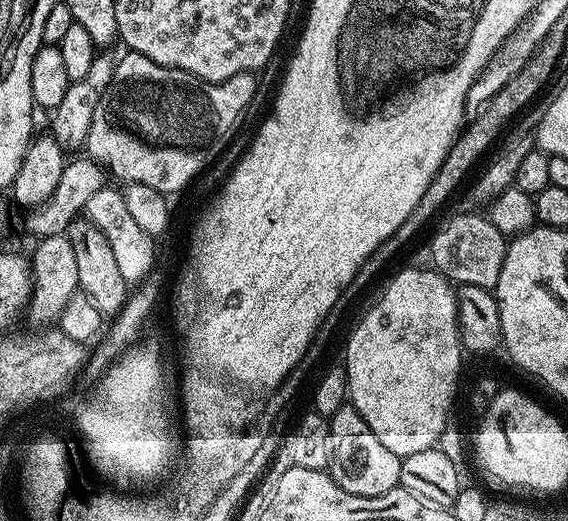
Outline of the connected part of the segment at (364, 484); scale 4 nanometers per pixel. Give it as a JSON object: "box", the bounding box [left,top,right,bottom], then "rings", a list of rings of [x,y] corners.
{"box":[329,403,402,497],"rings":[[[344,403],[329,419],[329,447],[331,448],[331,464],[329,472],[332,479],[345,491],[362,497],[385,495],[389,491],[400,488],[402,460],[373,431],[369,431],[369,423],[361,419],[355,406]]]}

